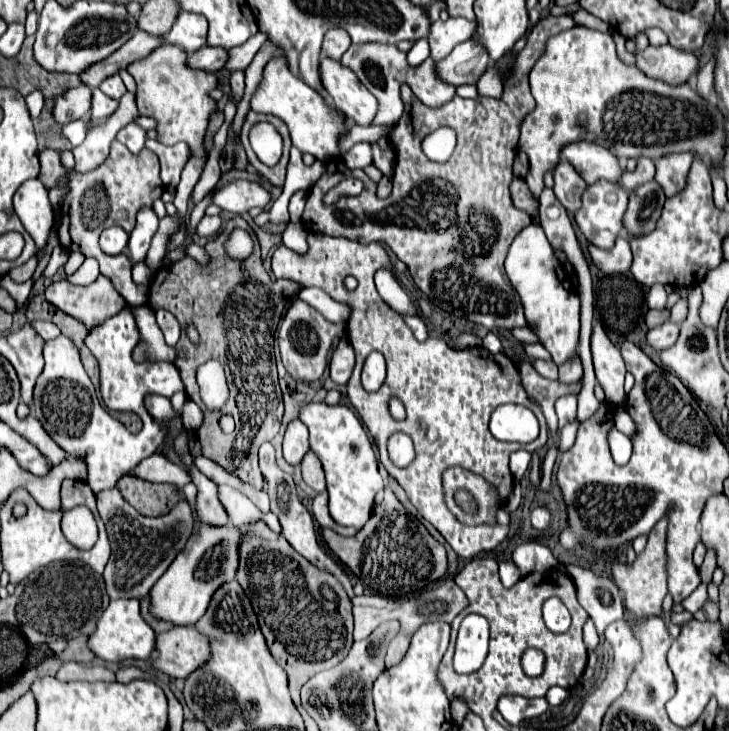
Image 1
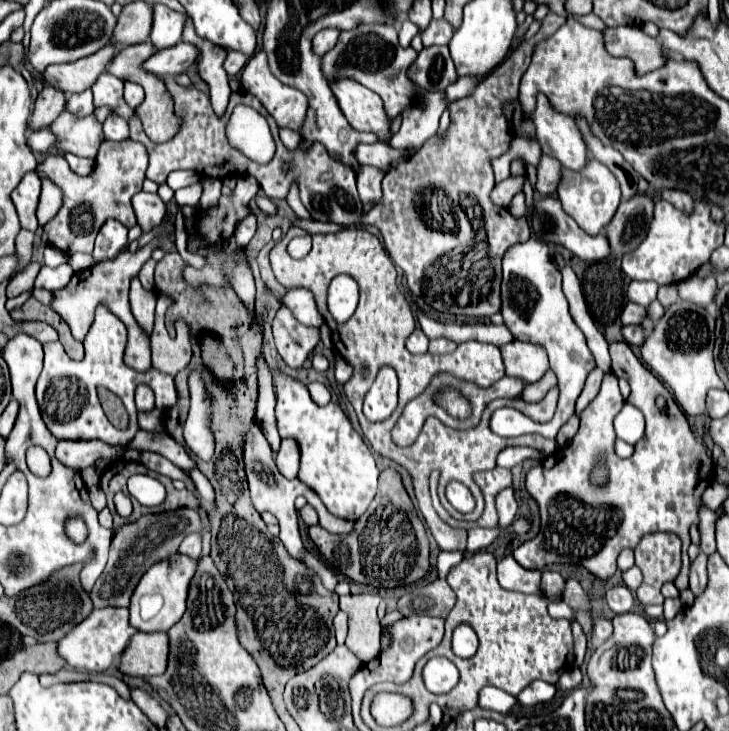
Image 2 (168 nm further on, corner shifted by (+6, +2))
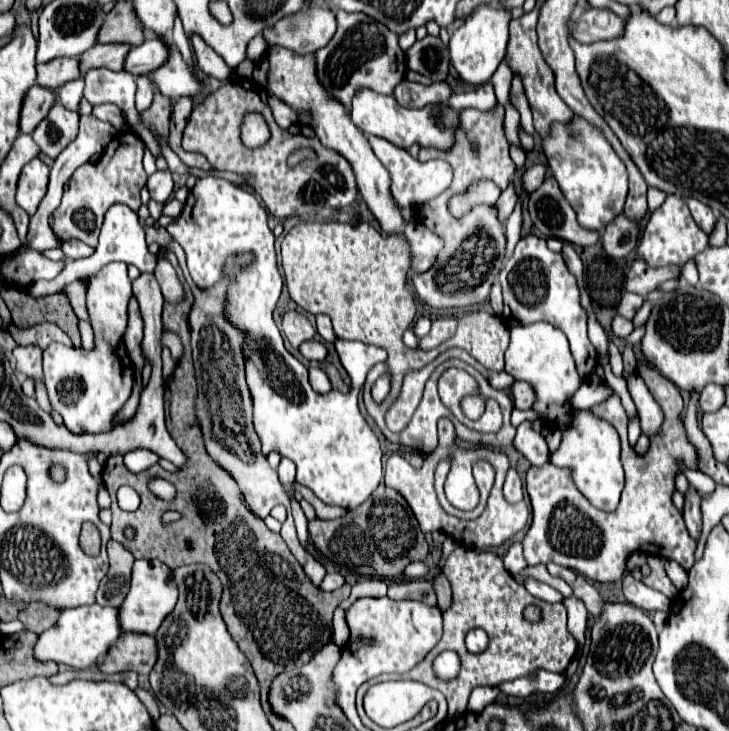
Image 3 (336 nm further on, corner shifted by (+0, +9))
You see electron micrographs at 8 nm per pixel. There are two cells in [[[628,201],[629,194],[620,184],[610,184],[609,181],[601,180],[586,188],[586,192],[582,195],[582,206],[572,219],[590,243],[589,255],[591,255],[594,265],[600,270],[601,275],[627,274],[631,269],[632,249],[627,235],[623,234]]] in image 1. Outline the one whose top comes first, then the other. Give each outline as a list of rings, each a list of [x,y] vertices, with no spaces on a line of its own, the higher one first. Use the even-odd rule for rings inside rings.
[[[598,181],[597,184],[590,185],[582,195],[582,206],[574,214],[572,220],[580,228],[588,243],[599,249],[612,250],[617,237],[624,233],[624,217],[627,211],[629,194],[620,184],[610,184],[609,181]]]
[[[626,234],[617,237],[612,250],[599,249],[590,244],[589,252],[601,275],[627,274],[633,263],[632,249]]]

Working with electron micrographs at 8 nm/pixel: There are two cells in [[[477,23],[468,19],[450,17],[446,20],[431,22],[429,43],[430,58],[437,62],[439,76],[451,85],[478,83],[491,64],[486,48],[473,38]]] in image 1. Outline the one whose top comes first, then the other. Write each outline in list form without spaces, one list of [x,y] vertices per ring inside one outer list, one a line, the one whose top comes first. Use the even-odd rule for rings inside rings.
[[[458,17],[446,20],[438,18],[437,21],[431,22],[430,36],[427,38],[430,58],[434,62],[445,59],[456,45],[473,38],[476,27],[476,21]]]
[[[471,38],[456,45],[445,59],[438,61],[437,70],[444,81],[460,86],[478,83],[490,64],[486,48]]]

